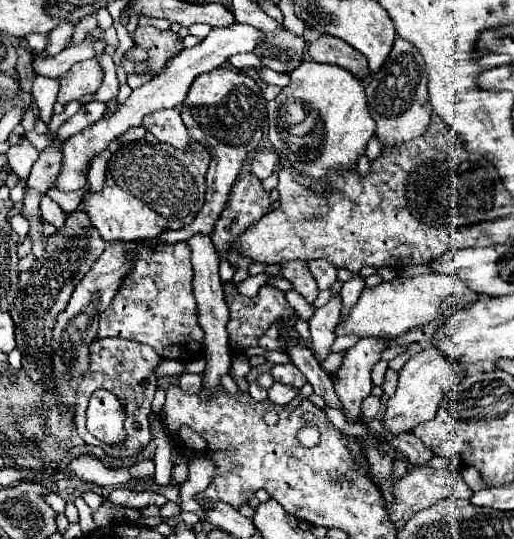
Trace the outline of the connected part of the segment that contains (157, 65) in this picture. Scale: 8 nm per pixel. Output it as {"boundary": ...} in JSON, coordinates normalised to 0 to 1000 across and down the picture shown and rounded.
{"boundary":[[[267,50],[263,83],[286,91],[286,98],[290,98],[290,109],[286,109],[290,139],[302,139],[329,106],[344,102],[356,91],[356,80],[344,61],[309,58],[302,50]]]}

